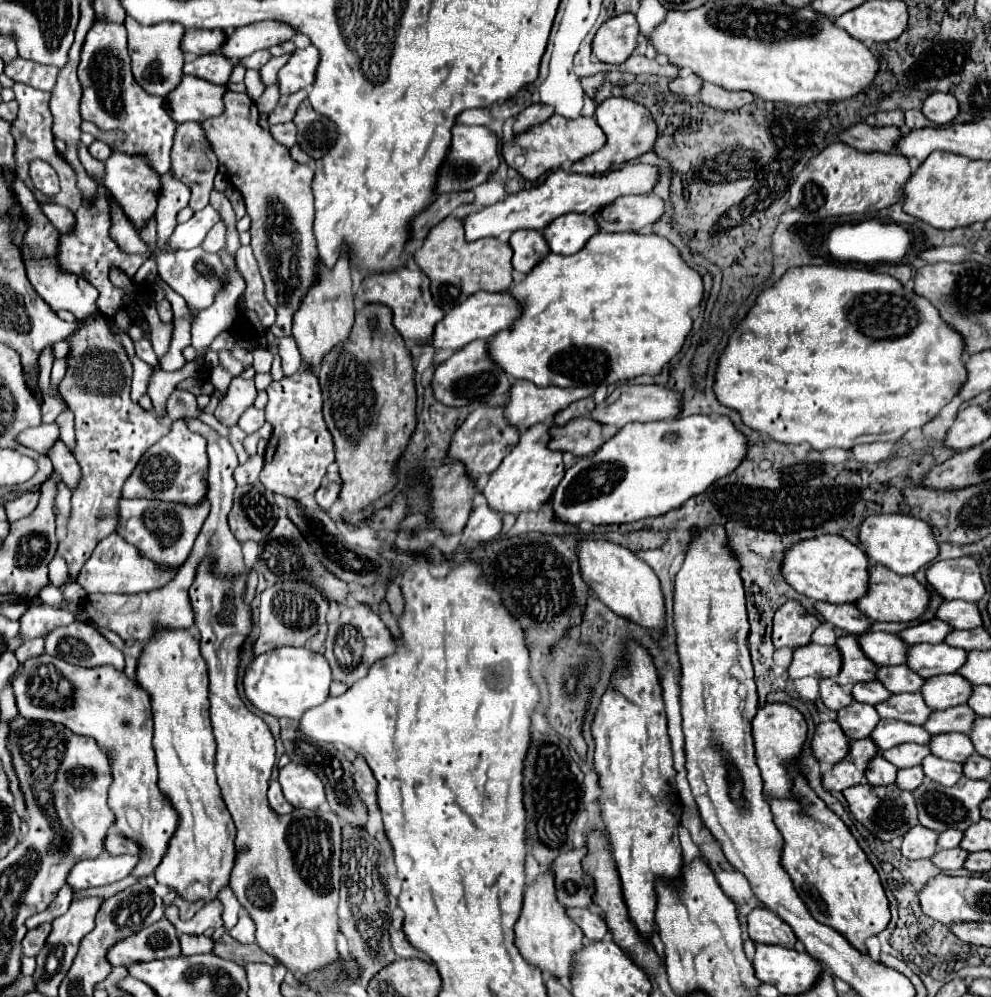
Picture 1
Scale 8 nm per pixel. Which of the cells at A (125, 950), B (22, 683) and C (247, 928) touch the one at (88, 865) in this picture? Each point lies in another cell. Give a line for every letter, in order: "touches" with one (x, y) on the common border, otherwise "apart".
A: apart
B: touches (136, 865)
C: apart

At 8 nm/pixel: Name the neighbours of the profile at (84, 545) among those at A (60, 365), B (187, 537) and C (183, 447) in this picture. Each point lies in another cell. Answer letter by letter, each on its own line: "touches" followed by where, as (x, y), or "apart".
A: touches (64, 373)
B: touches (117, 514)
C: touches (140, 458)

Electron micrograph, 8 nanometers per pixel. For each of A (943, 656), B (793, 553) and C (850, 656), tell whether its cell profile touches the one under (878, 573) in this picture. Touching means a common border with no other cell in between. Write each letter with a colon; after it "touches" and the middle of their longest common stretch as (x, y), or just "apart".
A: apart
B: touches (866, 584)
C: apart

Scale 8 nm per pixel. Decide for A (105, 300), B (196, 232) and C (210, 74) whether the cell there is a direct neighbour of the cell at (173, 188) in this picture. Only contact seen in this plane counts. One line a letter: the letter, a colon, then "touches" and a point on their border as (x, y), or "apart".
A: touches (156, 231)
B: touches (170, 235)
C: apart

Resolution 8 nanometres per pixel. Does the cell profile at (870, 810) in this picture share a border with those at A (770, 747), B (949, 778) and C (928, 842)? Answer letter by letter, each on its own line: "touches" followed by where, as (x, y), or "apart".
A: apart
B: apart
C: touches (908, 829)

